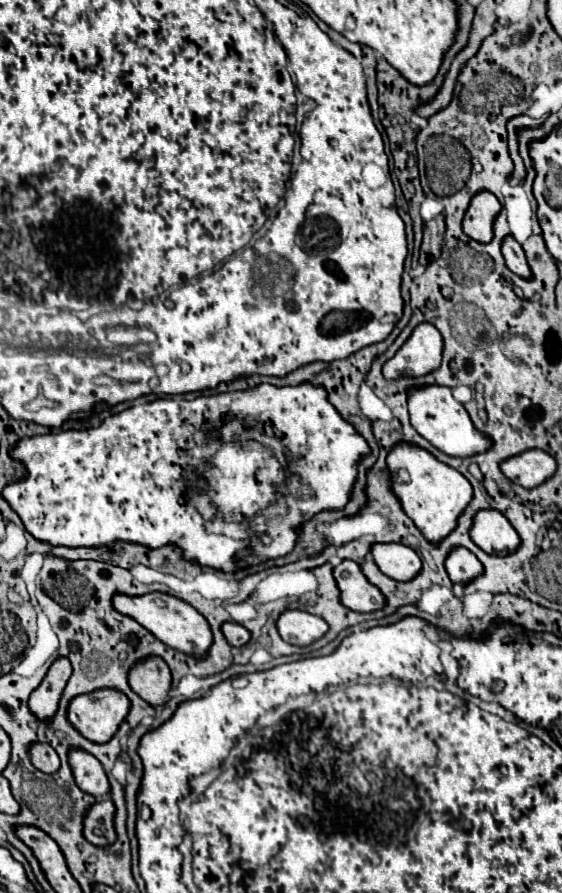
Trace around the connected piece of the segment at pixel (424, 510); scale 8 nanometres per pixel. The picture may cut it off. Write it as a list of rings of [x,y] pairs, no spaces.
[[[412,444],[394,446],[392,452],[388,454],[388,468],[406,468],[410,472],[412,482],[408,484],[394,482],[392,490],[402,502],[404,512],[412,518],[412,522],[418,526],[418,530],[430,544],[438,544],[450,532],[456,530],[458,516],[464,514],[466,506],[474,496],[470,482],[458,470],[454,470],[444,462],[438,462],[430,452]]]

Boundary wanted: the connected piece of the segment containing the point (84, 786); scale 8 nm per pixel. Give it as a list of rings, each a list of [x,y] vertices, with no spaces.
[[[72,750],[68,758],[70,758],[70,766],[74,772],[76,784],[82,792],[92,794],[92,796],[108,794],[108,788],[110,788],[108,776],[102,764],[92,754],[82,752],[82,750]]]

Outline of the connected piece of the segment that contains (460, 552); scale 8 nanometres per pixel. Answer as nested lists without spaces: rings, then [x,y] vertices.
[[[456,548],[450,552],[450,556],[446,558],[446,570],[450,580],[454,584],[460,584],[462,588],[476,580],[476,576],[484,574],[484,566],[480,564],[480,560],[466,548]]]

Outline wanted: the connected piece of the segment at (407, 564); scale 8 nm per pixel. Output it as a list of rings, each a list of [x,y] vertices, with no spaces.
[[[374,544],[372,558],[378,568],[398,582],[410,582],[420,574],[422,560],[404,544]]]

